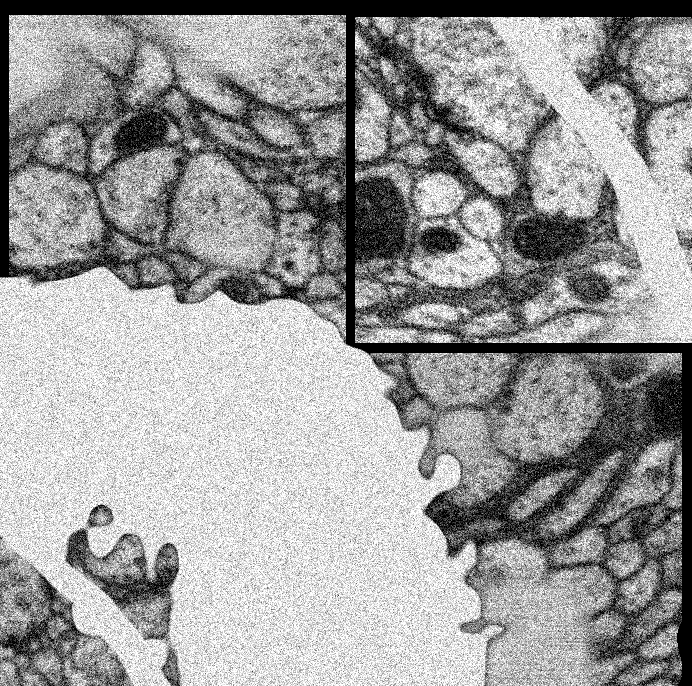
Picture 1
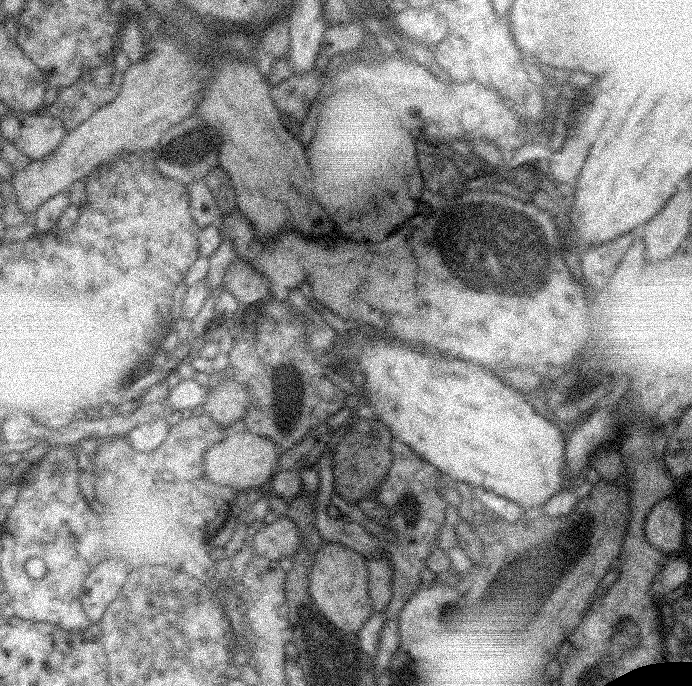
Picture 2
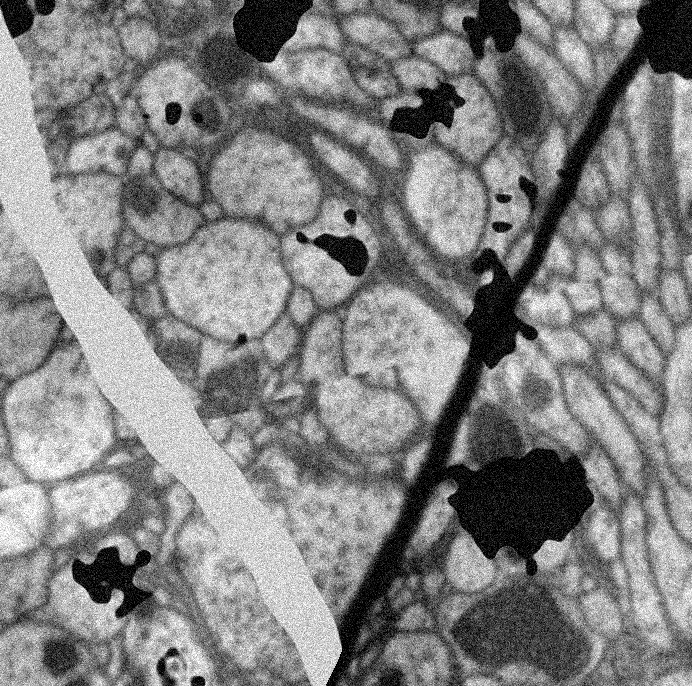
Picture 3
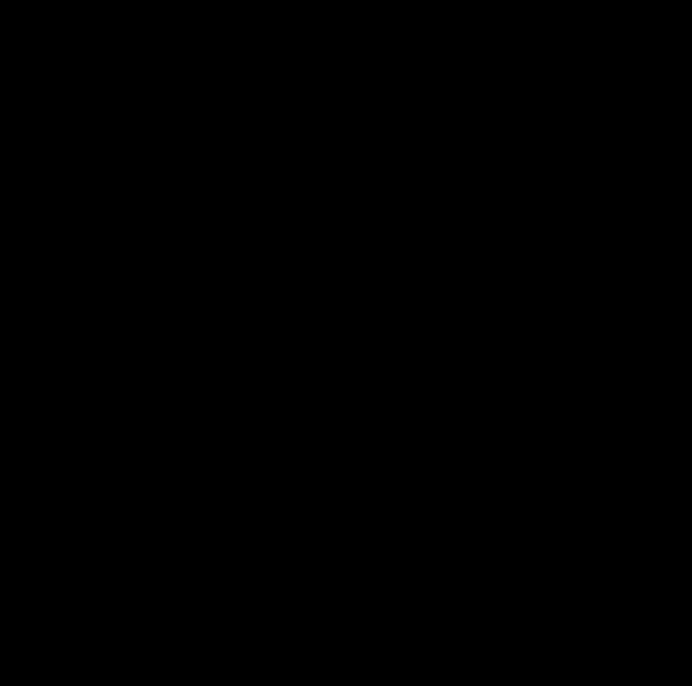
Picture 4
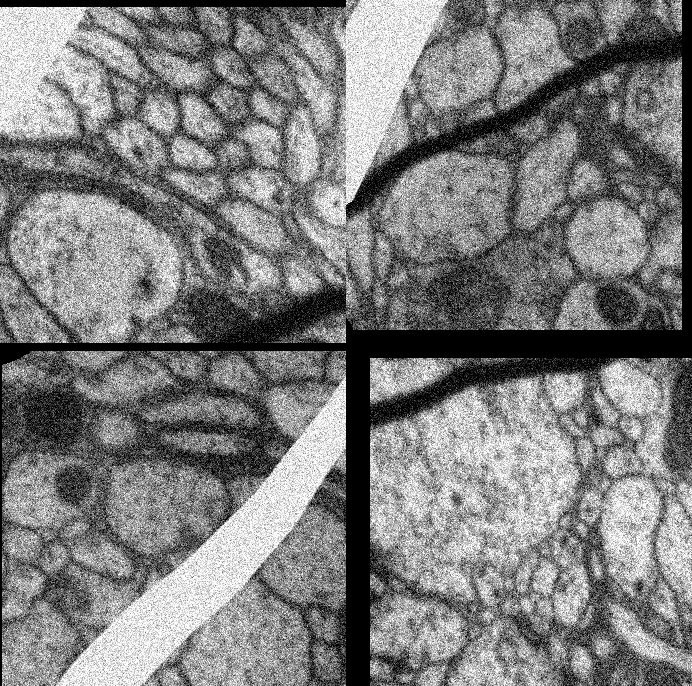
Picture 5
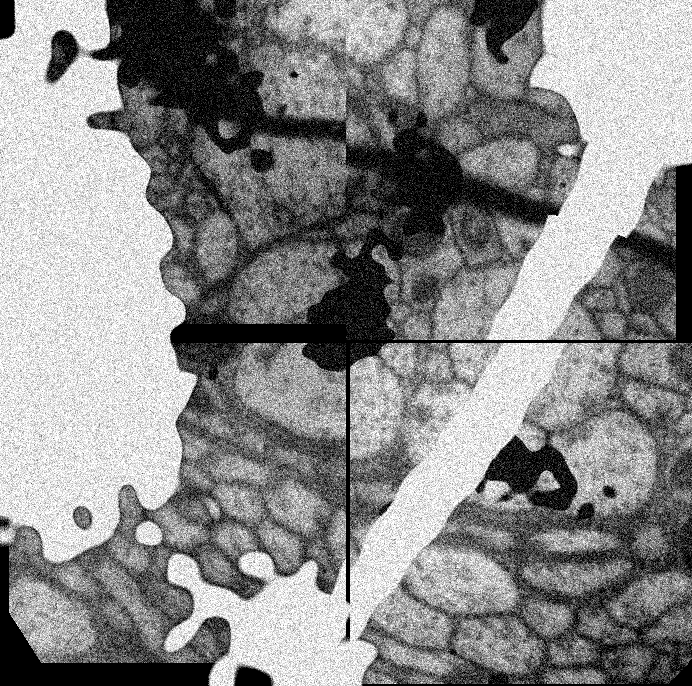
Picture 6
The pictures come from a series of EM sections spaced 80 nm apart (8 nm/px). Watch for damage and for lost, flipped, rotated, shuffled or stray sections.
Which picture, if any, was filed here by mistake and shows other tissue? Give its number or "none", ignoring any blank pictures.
2

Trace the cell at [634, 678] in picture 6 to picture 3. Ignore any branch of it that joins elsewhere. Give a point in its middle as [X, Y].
[369, 31]

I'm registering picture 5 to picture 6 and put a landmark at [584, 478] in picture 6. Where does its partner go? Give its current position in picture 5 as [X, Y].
[175, 495]

